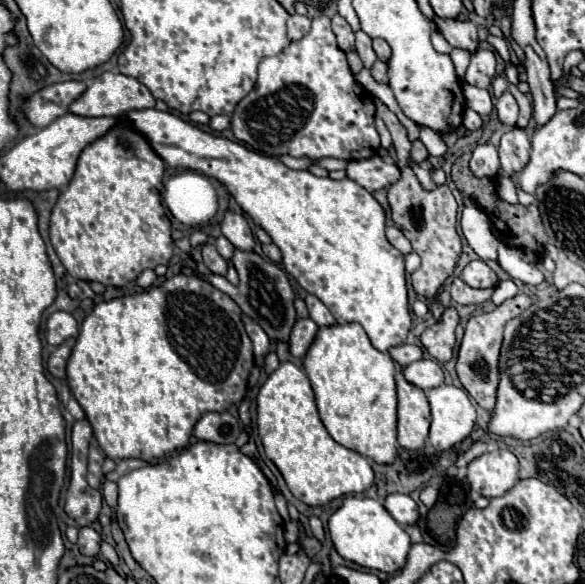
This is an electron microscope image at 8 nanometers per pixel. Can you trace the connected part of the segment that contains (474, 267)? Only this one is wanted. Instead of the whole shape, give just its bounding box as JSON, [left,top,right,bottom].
[462,260,498,288]

